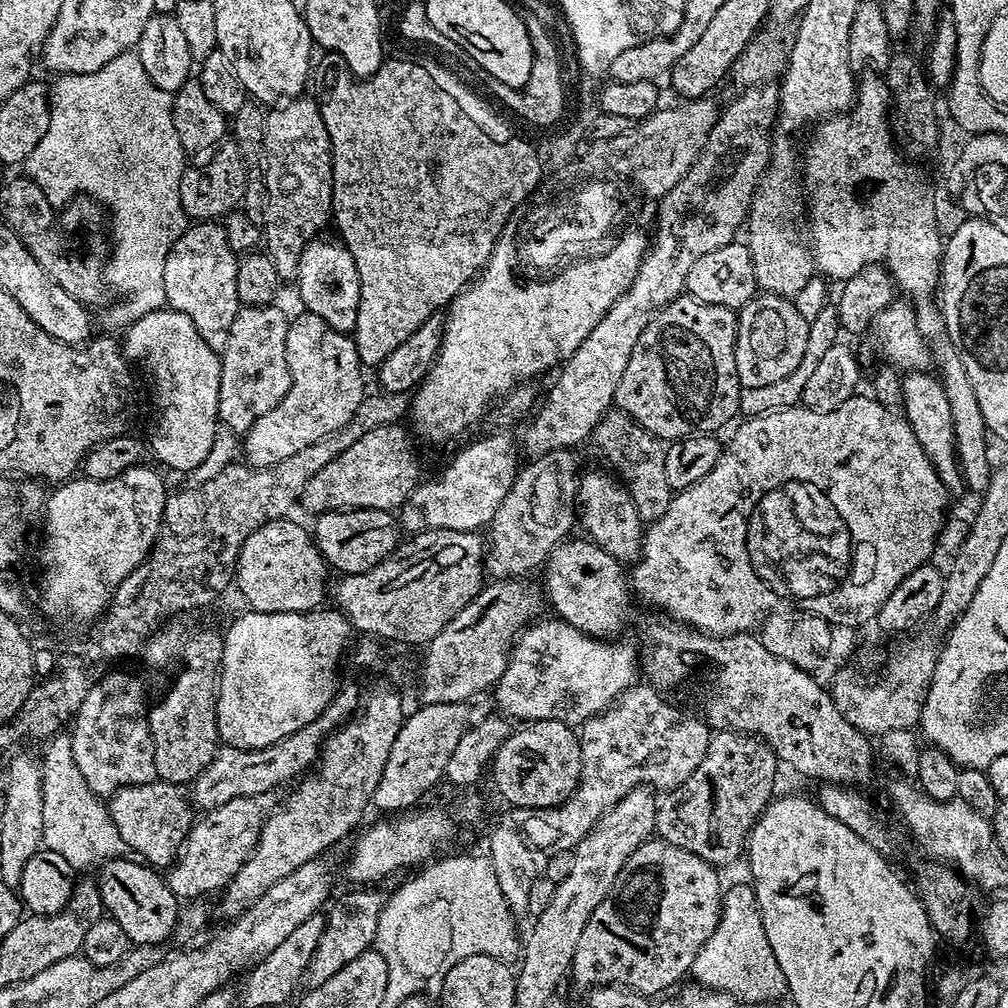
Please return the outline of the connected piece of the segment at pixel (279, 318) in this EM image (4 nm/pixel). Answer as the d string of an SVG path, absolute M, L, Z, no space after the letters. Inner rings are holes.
M241 306L234 322L230 326L230 339L226 342L226 350L220 356L220 389L218 390L218 420L227 431L243 434L262 418L286 394L292 385L292 375L286 362L286 334L290 323L289 313L284 313L280 306Z

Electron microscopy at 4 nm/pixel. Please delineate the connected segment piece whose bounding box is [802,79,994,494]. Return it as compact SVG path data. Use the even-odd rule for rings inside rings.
M860 80L858 87L856 89L856 94L854 97L854 103L847 112L843 114L837 114L835 116L830 116L826 120L819 121L815 125L814 131L816 133L812 136L812 141L808 144L808 149L803 149L802 152L802 176L806 181L806 196L809 196L812 199L812 244L810 240L810 251L814 257L814 264L817 269L820 268L825 277L834 279L837 282L843 282L850 279L854 274L858 274L865 266L869 264L878 264L888 269L892 273L892 278L897 289L900 288L905 297L909 301L915 302L916 310L916 321L918 322L918 330L923 334L925 340L928 341L928 346L932 354L932 359L934 361L935 367L940 367L940 372L938 371L938 379L940 385L946 390L946 398L950 398L950 412L954 417L954 434L956 435L956 458L960 461L960 475L962 477L963 483L965 485L969 484L970 487L976 491L976 494L983 494L988 488L988 483L992 477L994 471L994 464L991 464L988 461L988 440L990 441L990 433L986 422L982 418L982 406L978 406L978 398L974 394L974 386L970 386L970 377L966 374L966 366L962 366L962 358L960 357L960 352L955 348L955 346L950 342L948 337L948 331L944 325L944 315L940 313L939 307L935 303L924 304L928 299L935 297L938 292L938 285L940 283L940 266L942 263L942 257L944 254L944 244L942 243L942 236L940 240L940 228L936 225L936 204L932 201L932 192L928 189L928 180L915 168L912 164L903 164L899 160L901 157L898 155L897 145L892 139L892 130L888 123L888 113L890 111L889 105L886 103L885 97L884 100L880 97L880 88L881 85L875 84L872 80Z

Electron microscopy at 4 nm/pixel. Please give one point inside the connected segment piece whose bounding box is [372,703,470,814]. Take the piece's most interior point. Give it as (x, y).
(426, 741)

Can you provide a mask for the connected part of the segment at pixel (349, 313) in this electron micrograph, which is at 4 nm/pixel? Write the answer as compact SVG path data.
M312 238L300 252L300 261L295 261L294 276L300 283L300 300L307 311L318 314L326 326L339 332L355 333L358 322L360 283L358 270L350 250L343 243L331 244L325 238Z

